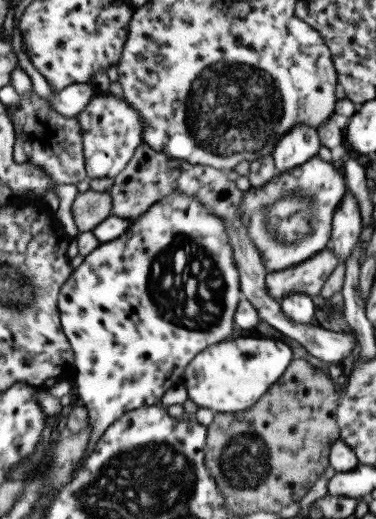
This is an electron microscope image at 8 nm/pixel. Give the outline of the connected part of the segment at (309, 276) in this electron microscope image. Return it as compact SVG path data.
M327 246L291 268L267 273L264 278L266 293L277 302L292 292L310 295L318 301L319 290L337 262L338 258Z

